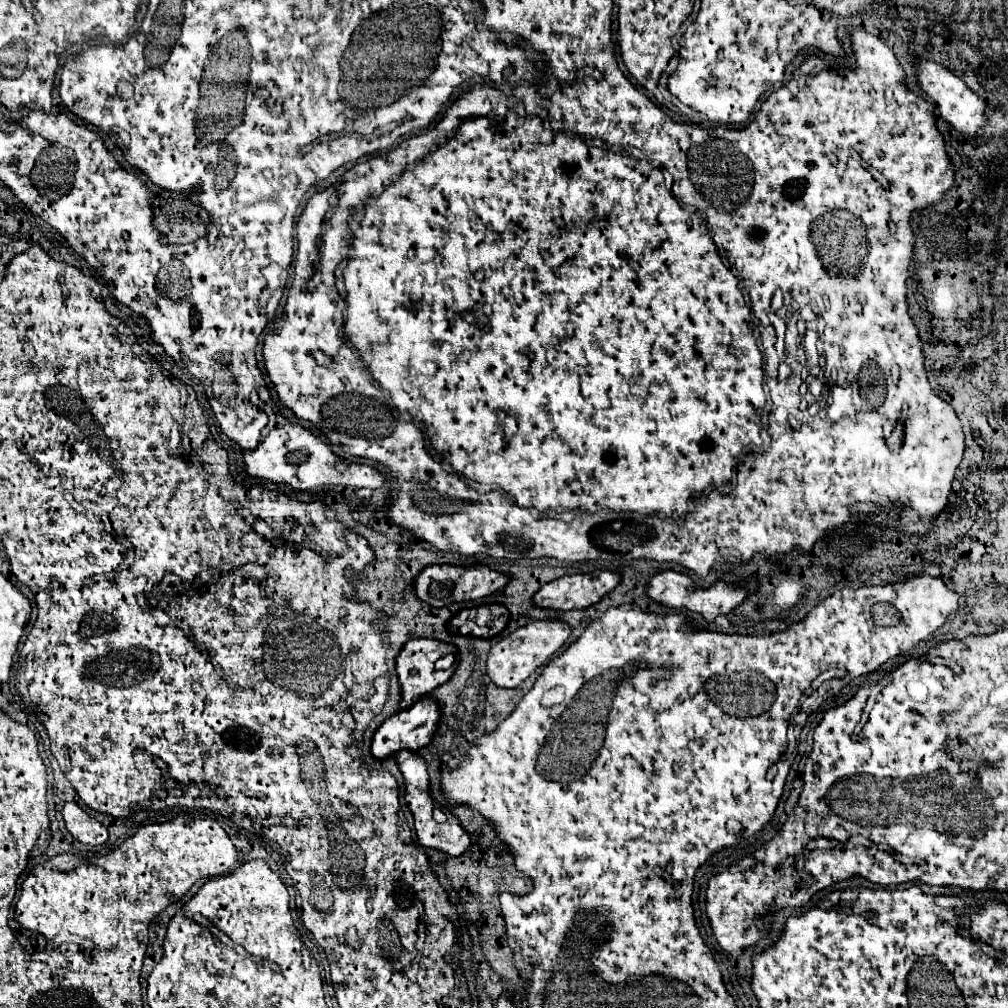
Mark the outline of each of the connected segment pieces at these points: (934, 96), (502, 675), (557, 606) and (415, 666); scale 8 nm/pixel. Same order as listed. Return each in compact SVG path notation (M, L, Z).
M917 62L915 76L919 80L919 88L941 108L941 118L945 118L961 134L975 136L977 130L985 126L985 122L987 122L985 102L949 68L945 68L943 64L937 64L937 62Z
M531 620L529 624L513 630L509 636L501 638L489 652L487 658L487 674L501 688L515 688L525 678L529 678L539 666L547 664L547 660L559 652L559 648L567 642L571 634L571 626L565 620Z
M609 570L563 576L559 580L545 584L535 594L535 602L543 608L553 610L583 610L589 608L591 604L597 604L619 582L621 574Z
M413 638L409 640L403 650L397 656L397 674L399 674L399 682L403 688L403 700L399 704L399 708L409 708L411 704L415 704L419 698L431 694L437 686L445 684L453 674L455 668L447 668L447 670L435 670L435 662L439 658L443 658L445 654L455 652L457 648L453 644L445 644L445 642L437 642L437 640L429 640L429 638Z

